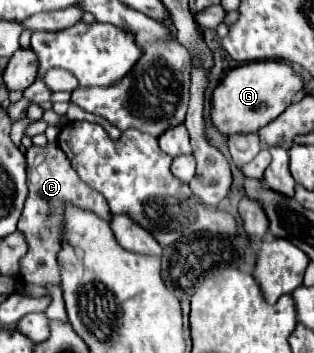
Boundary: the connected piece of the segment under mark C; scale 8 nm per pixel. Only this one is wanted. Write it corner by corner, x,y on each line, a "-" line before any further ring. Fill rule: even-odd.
49,142
45,148
31,146
25,154
27,158
27,186
29,186
29,196
21,214
21,220
17,224
17,230
25,234
27,240
27,254
21,258
21,270
19,276
23,278
25,284
37,284
37,286
61,286
59,278
59,262
57,254
63,246
63,236
65,236
65,210
67,206
75,206
81,210
91,210
99,218
111,222
111,210
107,208
105,198
91,190
87,184
79,180
75,170
71,168
71,162
63,154
63,150
55,144

